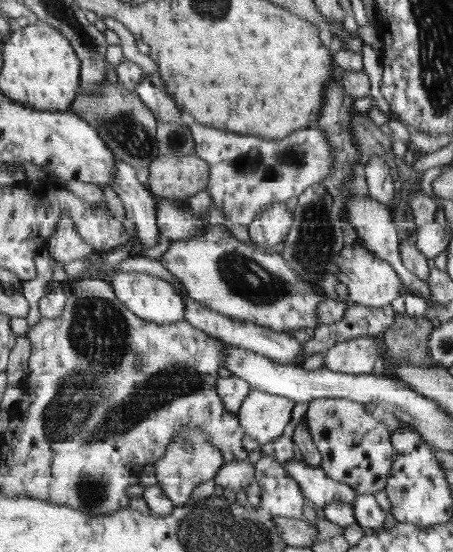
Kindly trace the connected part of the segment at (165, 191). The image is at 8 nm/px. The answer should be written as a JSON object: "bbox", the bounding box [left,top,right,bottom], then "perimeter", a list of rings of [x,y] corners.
{"bbox":[147,155,210,199],"perimeter":[[[160,155],[152,162],[147,186],[154,195],[162,199],[189,199],[201,190],[206,191],[210,180],[210,166],[206,160],[201,160],[196,155]]]}

